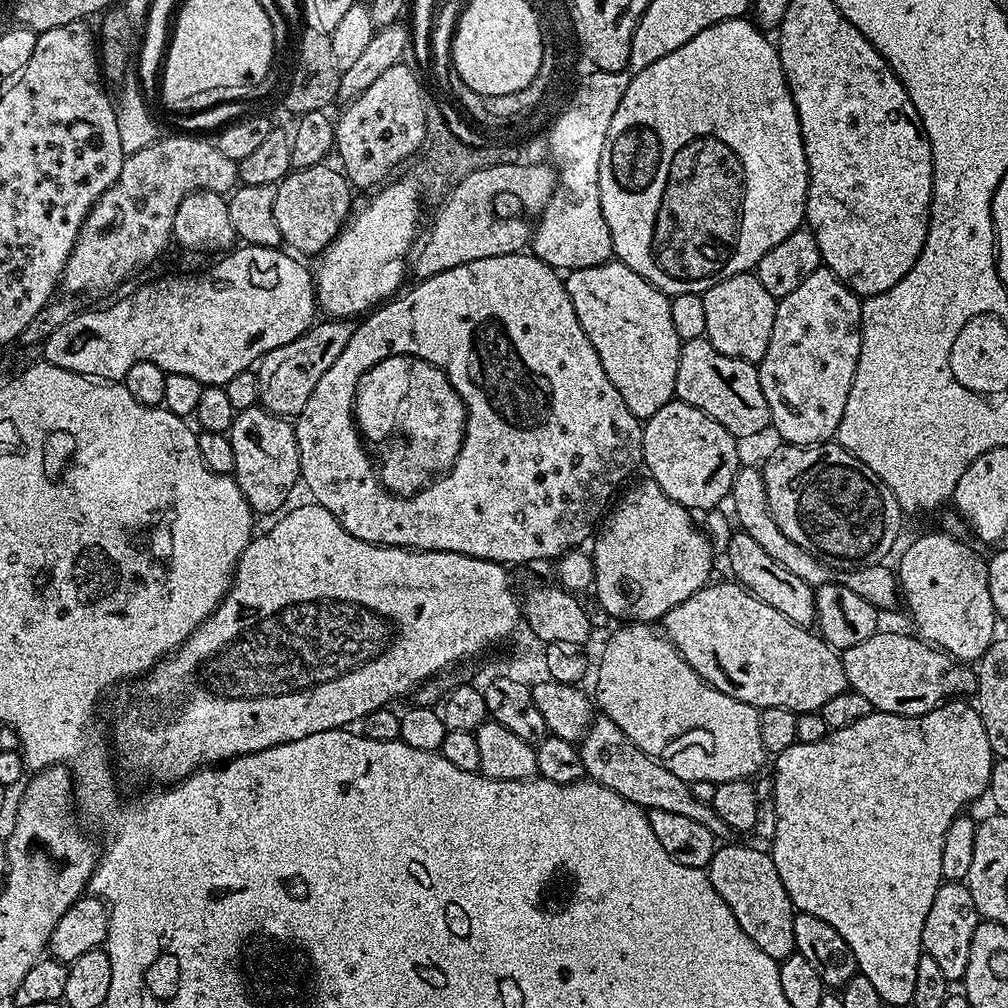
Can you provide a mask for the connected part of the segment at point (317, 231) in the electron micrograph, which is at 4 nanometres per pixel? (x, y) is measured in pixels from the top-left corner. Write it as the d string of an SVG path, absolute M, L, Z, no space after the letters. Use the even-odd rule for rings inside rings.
M325 162L295 169L276 185L274 218L278 221L280 239L285 245L289 244L287 247L293 253L304 258L322 253L342 230L354 208L354 189L347 176L339 167L330 165Z

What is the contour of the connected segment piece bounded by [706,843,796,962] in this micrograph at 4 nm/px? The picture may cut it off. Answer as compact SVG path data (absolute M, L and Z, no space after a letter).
M747 843L744 844L717 847L706 871L714 890L722 894L722 902L726 902L734 918L738 918L738 926L746 930L746 938L750 938L750 942L754 942L758 950L766 950L770 958L779 962L796 951L794 942L796 912L792 900L786 894L786 886L782 886L782 878L778 878L778 866L774 866L771 855Z

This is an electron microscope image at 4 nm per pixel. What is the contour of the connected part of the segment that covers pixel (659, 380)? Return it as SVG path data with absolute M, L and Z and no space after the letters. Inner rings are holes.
M613 258L606 264L571 269L563 277L566 294L574 302L574 314L586 330L586 338L598 350L606 378L630 406L630 414L649 420L676 395L681 340L670 319L671 299L630 266Z

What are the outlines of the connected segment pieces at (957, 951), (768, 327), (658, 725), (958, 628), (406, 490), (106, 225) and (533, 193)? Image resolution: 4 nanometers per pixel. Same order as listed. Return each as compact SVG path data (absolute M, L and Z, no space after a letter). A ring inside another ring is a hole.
M941 883L938 894L934 894L934 903L930 905L930 914L926 914L926 926L922 926L922 952L934 958L949 982L963 981L970 962L970 942L974 942L974 930L981 922L980 911L974 906L974 898L970 898L967 883Z
M752 272L734 274L730 278L726 278L714 286L710 286L704 293L702 293L702 295L704 297L704 305L706 306L706 330L704 331L704 336L714 346L714 350L718 350L730 358L744 360L747 364L759 365L760 359L762 359L766 354L766 346L770 346L770 334L774 331L774 318L776 317L777 297L772 296L770 294L770 290L766 290L766 286L762 286L762 282L758 282L758 278Z
M624 622L604 644L601 664L595 665L595 703L603 715L614 721L625 734L641 748L651 749L672 772L696 772L700 778L752 778L758 769L765 767L766 753L762 746L760 712L730 694L722 694L710 686L680 657L680 651L671 640L656 632L648 622ZM680 740L688 740L688 749L680 749Z
M928 532L920 536L900 556L898 568L898 588L902 593L902 604L908 607L912 620L916 623L915 635L919 639L941 648L949 656L961 662L976 662L997 639L998 617L994 602L990 602L990 586L986 583L988 561L979 556L968 544L947 536L944 532Z
M388 356L382 362L370 366L356 387L354 415L361 437L369 445L385 443L380 460L378 456L378 475L381 485L398 496L412 496L425 491L437 477L454 466L462 450L464 431L468 425L468 412L446 373L417 356Z
M161 135L152 145L146 146L145 149L138 150L137 153L130 153L124 157L124 165L122 166L122 174L118 174L118 178L110 186L110 190L106 190L106 194L102 194L96 199L95 206L90 210L88 217L82 222L78 238L74 242L74 250L70 254L70 258L64 267L62 277L62 288L65 288L65 293L76 294L72 292L108 292L111 288L116 288L123 282L127 276L135 274L139 268L144 268L147 264L158 259L164 252L164 247L167 244L173 243L172 238L172 223L174 222L174 214L178 210L178 206L182 206L182 198L186 198L191 192L218 192L221 194L231 193L232 189L237 187L240 179L240 165L237 161L225 158L222 150L218 150L215 143L211 139L203 140L200 136L166 136Z
M547 163L496 165L470 174L449 193L447 201L439 205L437 212L440 213L437 214L436 221L433 222L432 229L416 256L415 279L422 281L434 274L442 274L442 270L450 270L478 258L494 258L511 252L523 253L529 247L537 220L556 192L557 183L557 171Z

